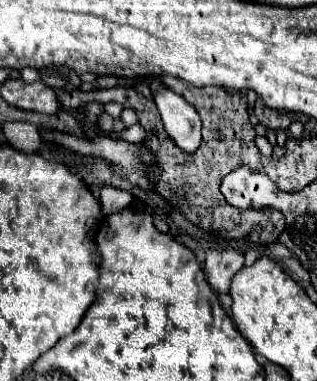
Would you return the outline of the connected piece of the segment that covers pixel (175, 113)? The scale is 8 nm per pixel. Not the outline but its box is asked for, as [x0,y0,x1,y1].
[151,79,202,153]

